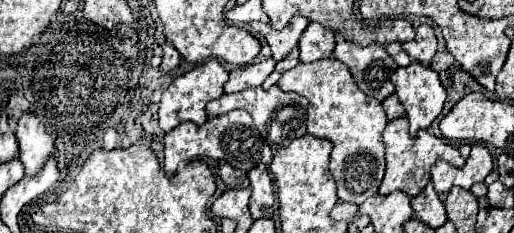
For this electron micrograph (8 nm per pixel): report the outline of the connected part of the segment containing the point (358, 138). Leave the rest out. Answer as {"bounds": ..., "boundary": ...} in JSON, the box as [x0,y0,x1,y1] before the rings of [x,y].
{"bounds":[276,58,388,204],"boundary":[[[324,58],[310,64],[300,62],[292,70],[284,72],[276,86],[308,98],[308,134],[326,138],[334,144],[330,154],[330,172],[336,180],[338,198],[344,202],[362,204],[366,198],[374,196],[380,186],[378,182],[382,182],[384,176],[382,132],[388,118],[382,104],[376,102],[374,96],[364,94],[352,80],[348,68],[336,58]]]}

